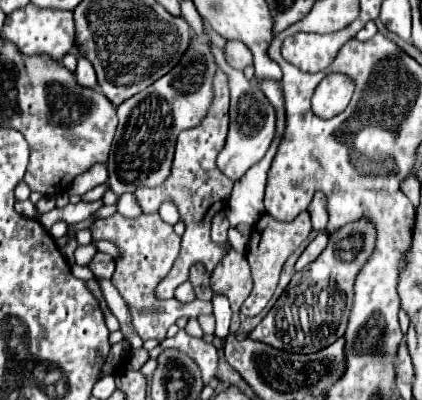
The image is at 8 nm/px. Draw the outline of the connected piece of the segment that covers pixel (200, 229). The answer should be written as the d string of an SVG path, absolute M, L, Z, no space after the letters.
M217 71L213 89L215 89L215 101L205 121L199 127L185 130L178 135L169 177L159 187L139 187L135 191L137 203L144 214L156 213L165 201L171 201L177 205L181 221L185 223L185 232L181 237L181 253L169 277L165 277L165 281L161 281L161 285L157 287L157 297L161 299L171 299L175 287L187 281L189 267L193 265L193 261L201 261L209 271L213 271L217 261L223 257L223 249L217 247L209 237L211 219L227 205L229 193L233 189L233 183L229 181L229 177L225 177L215 165L217 153L221 151L221 145L225 143L225 133L229 125L229 115L227 115L229 113L229 79L223 71Z

